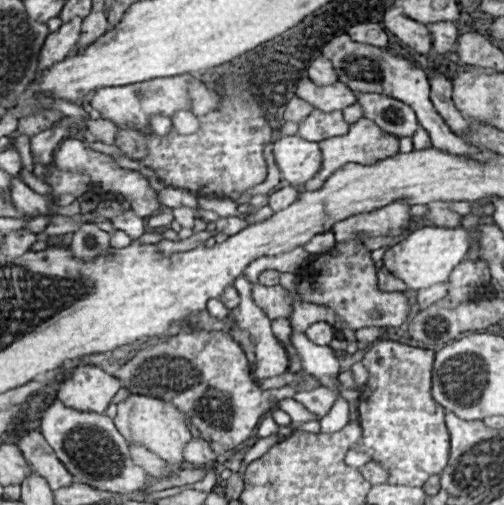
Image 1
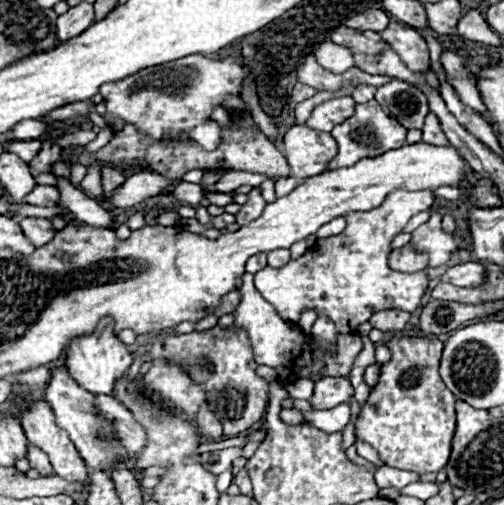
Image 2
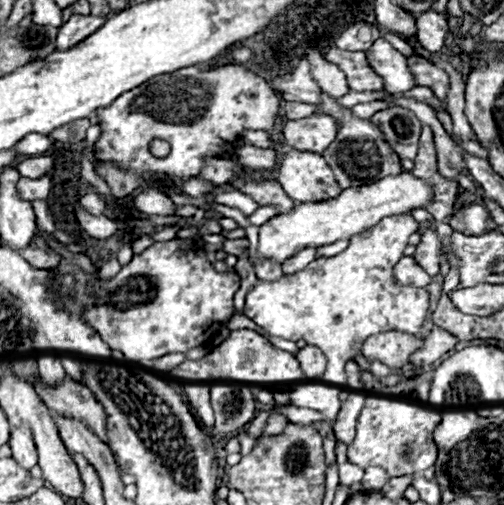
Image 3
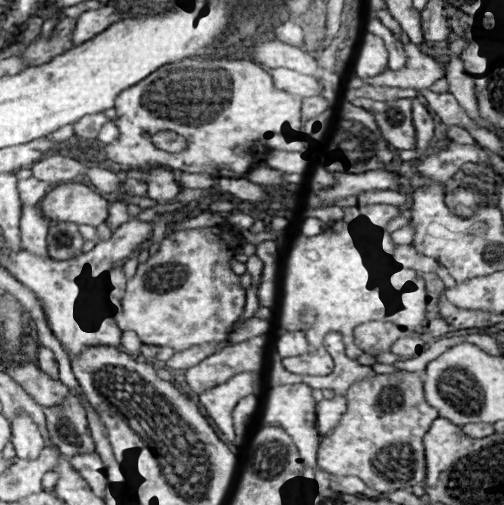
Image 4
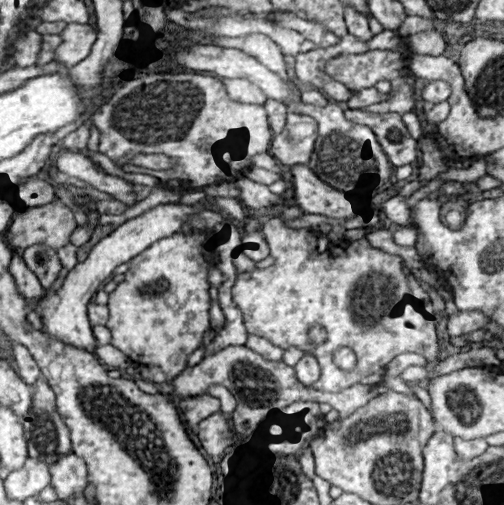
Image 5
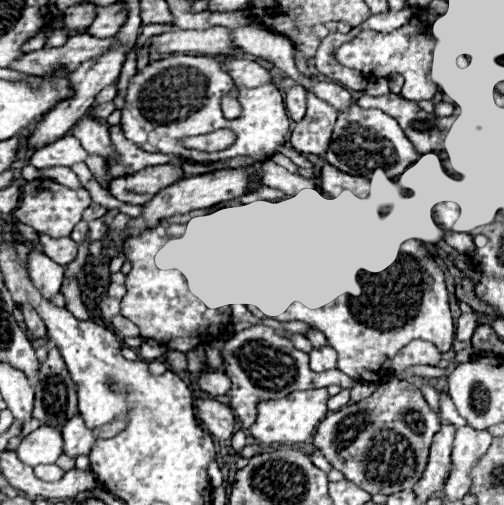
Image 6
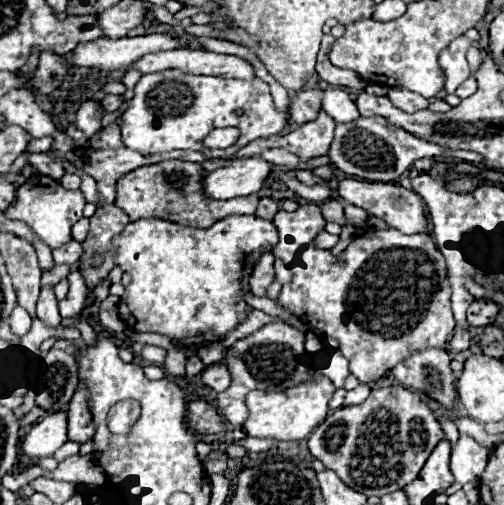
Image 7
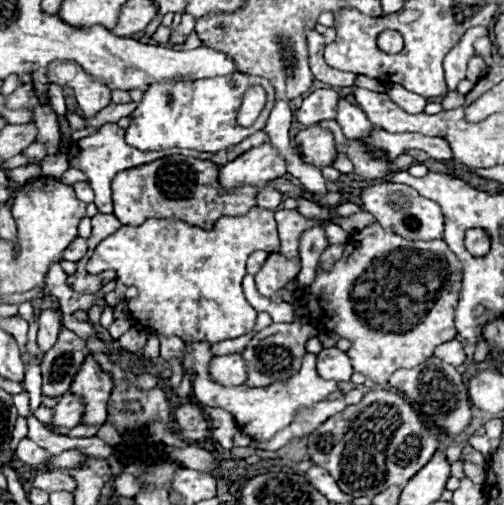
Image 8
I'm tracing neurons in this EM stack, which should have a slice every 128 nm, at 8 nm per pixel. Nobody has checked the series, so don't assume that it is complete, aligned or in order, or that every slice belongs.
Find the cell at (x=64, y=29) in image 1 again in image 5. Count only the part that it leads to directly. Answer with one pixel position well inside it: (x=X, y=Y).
(x=78, y=40)

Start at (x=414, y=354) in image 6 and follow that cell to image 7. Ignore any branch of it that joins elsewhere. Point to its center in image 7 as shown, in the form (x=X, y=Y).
(x=430, y=371)

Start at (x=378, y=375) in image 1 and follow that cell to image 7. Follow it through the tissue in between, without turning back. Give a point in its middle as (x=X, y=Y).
(x=378, y=448)

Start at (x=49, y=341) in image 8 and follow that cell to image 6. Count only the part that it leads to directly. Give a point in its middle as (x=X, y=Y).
(x=48, y=276)

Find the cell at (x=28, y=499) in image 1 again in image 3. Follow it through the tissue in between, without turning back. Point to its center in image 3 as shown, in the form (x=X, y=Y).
(x=24, y=449)

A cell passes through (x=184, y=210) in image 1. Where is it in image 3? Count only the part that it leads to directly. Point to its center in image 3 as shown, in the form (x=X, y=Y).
(x=151, y=201)

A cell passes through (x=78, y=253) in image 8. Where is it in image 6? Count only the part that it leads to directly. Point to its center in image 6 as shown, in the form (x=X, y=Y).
(x=64, y=251)

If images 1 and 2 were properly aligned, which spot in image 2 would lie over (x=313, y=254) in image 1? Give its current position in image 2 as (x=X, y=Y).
(x=321, y=241)

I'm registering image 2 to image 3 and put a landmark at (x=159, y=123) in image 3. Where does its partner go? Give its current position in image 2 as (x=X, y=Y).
(x=166, y=103)

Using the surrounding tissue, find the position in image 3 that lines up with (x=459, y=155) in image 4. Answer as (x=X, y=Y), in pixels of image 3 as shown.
(x=463, y=168)

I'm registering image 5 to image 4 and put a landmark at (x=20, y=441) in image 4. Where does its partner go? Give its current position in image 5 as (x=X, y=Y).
(x=6, y=463)

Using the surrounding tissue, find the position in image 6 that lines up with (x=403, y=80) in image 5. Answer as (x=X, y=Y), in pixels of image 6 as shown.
(x=422, y=68)

